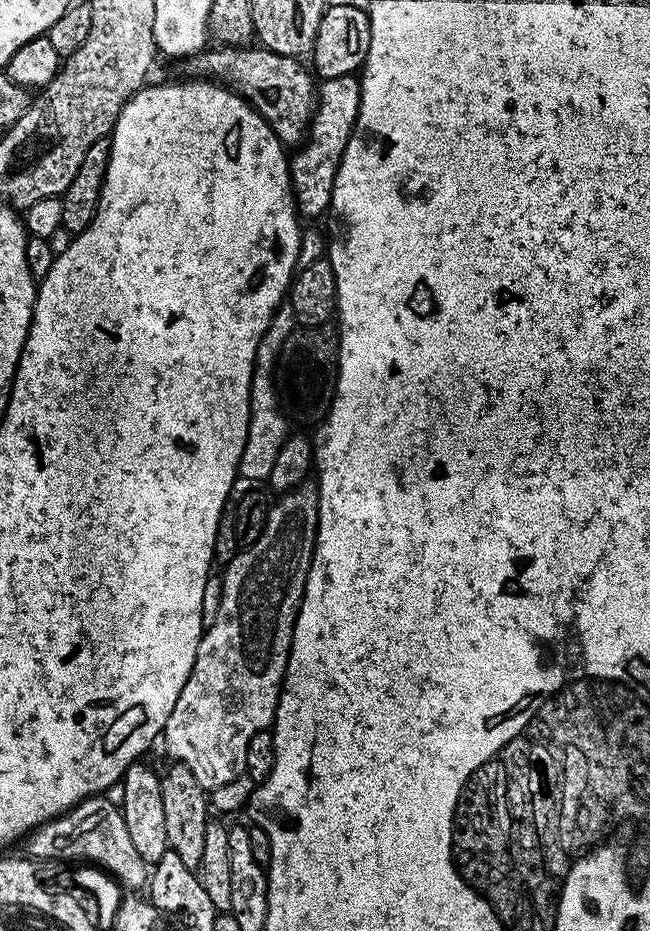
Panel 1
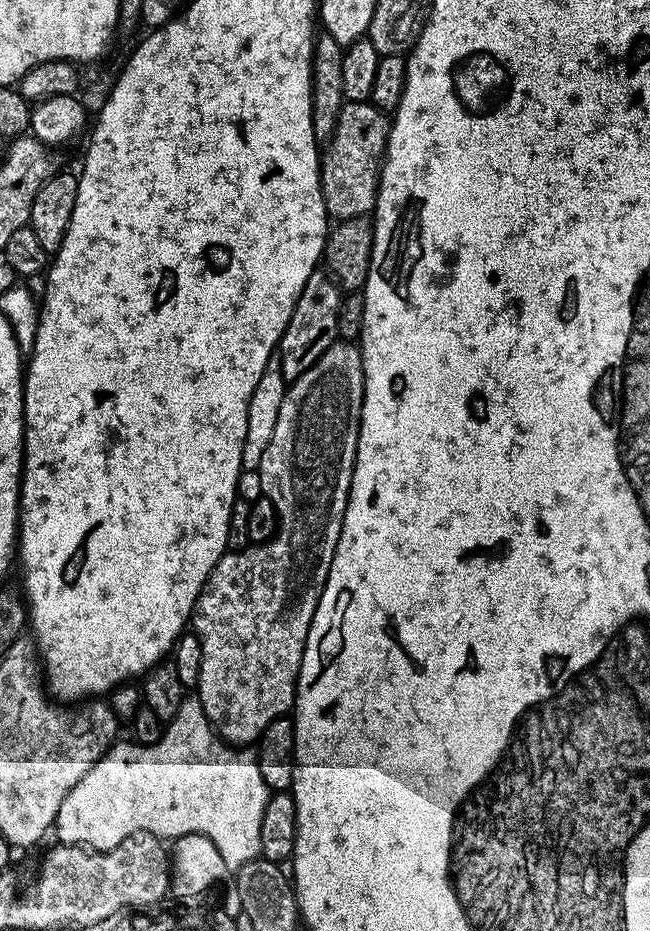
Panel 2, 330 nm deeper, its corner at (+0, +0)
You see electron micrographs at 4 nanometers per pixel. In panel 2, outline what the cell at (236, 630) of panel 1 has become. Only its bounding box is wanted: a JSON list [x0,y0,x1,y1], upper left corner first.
[190,342,364,746]

